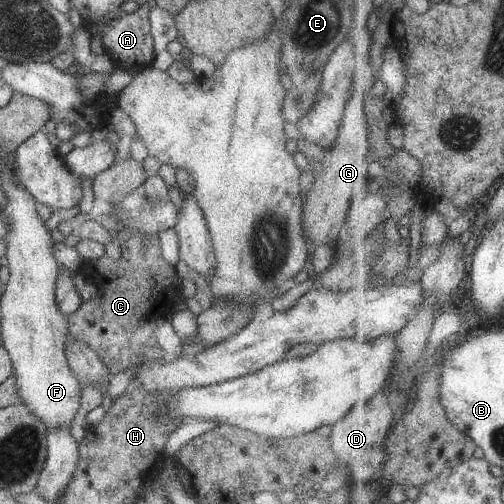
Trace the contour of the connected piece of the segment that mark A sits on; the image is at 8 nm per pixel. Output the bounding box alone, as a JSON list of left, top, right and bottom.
[83,3,154,73]

